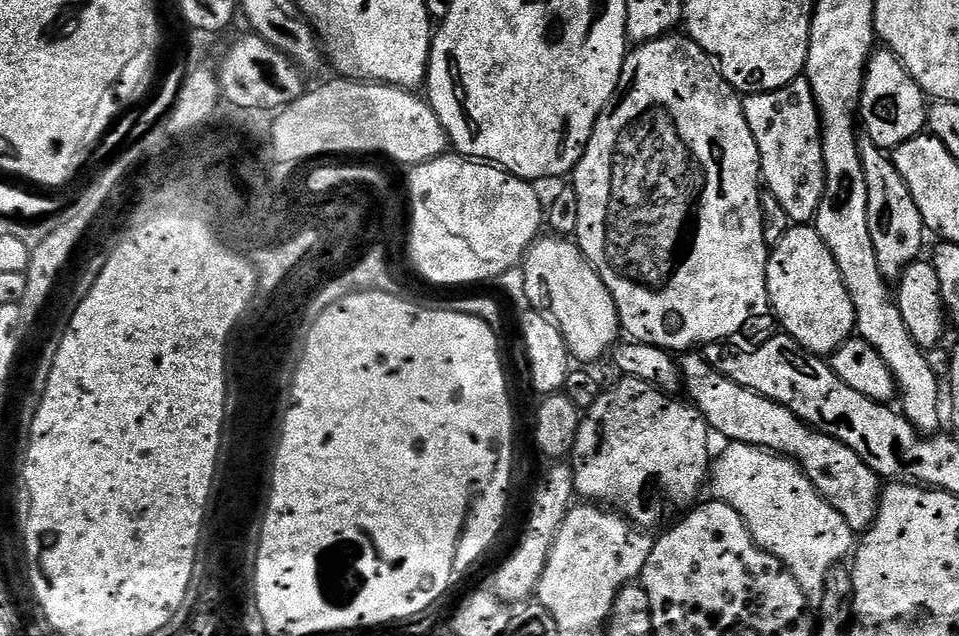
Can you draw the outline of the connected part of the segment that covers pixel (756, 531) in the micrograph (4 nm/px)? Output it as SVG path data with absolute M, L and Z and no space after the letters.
M732 442L727 447L711 465L711 495L738 510L756 545L777 556L794 574L809 605L819 605L826 574L853 551L854 533L850 526L832 503L820 495L795 459L752 444Z

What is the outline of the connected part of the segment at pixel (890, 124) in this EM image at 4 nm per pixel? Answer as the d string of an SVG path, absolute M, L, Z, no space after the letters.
M887 50L873 51L866 72L858 105L858 116L866 135L883 150L891 150L921 135L928 123L929 105L924 104L926 94L918 82L914 82L914 78L905 72L904 65L896 59L896 55Z

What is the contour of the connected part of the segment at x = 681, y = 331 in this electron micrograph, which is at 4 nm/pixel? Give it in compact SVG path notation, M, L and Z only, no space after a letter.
M669 34L656 40L633 47L624 58L622 74L616 81L616 95L596 119L594 130L588 139L582 158L576 163L570 180L578 198L577 226L574 231L575 243L592 263L592 269L600 275L602 282L610 290L620 315L620 327L629 332L637 344L656 344L673 353L695 349L705 344L728 342L736 336L755 316L769 315L768 283L766 270L770 245L764 241L764 219L760 209L762 177L760 175L760 155L750 134L750 126L744 117L744 102L741 93L726 82L711 56L708 56L688 35Z

